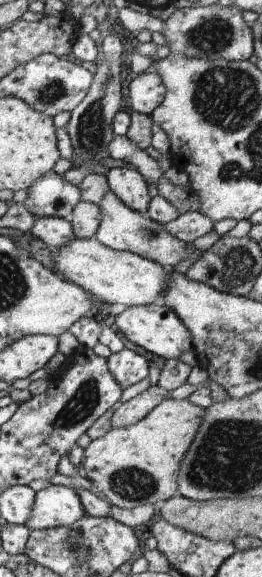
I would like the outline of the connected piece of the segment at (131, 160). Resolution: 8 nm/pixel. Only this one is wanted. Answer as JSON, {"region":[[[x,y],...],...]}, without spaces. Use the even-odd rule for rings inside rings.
{"region":[[[116,135],[107,145],[107,150],[111,158],[131,164],[132,167],[147,176],[146,183],[148,184],[148,193],[151,198],[159,195],[157,183],[163,177],[163,173],[157,160],[150,158],[144,149],[139,149],[127,135]]]}

